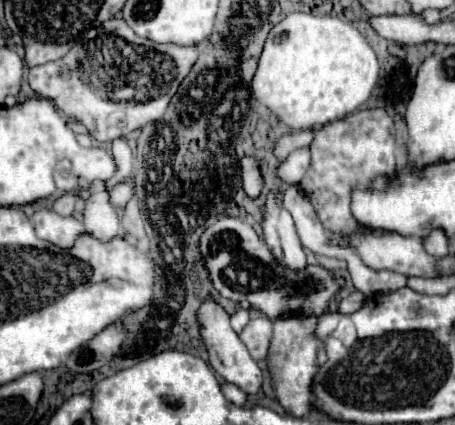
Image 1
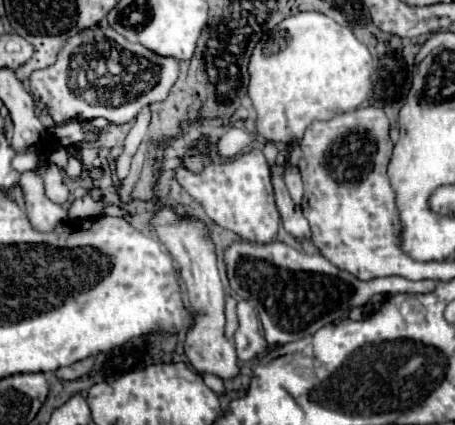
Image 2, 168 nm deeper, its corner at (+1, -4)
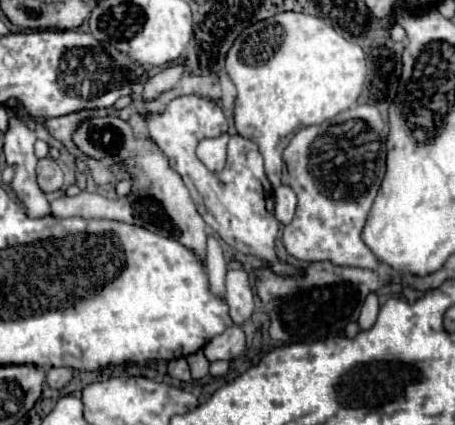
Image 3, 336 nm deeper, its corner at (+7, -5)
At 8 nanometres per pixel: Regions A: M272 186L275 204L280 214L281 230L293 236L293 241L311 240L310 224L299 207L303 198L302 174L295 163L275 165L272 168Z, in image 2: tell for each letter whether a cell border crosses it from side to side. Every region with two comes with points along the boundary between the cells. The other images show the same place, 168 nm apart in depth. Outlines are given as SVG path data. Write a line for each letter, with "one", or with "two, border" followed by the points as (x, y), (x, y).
A: two, border (283, 166), (281, 179), (290, 198), (298, 206)

